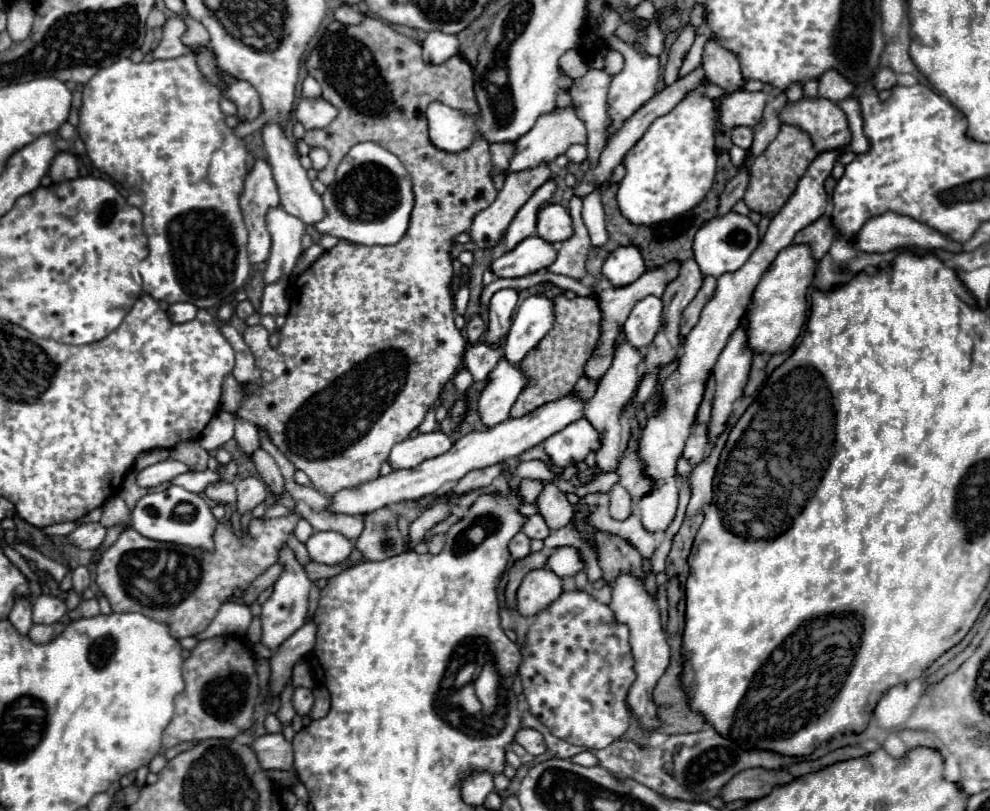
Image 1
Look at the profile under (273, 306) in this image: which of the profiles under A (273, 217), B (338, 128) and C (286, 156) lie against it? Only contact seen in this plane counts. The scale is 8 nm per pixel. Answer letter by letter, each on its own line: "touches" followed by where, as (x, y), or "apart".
A: touches (278, 282)
B: touches (289, 306)
C: apart

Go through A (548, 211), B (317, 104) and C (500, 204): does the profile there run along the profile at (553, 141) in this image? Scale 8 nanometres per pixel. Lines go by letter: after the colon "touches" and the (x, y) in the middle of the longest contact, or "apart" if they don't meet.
A: apart
B: apart
C: touches (529, 167)

